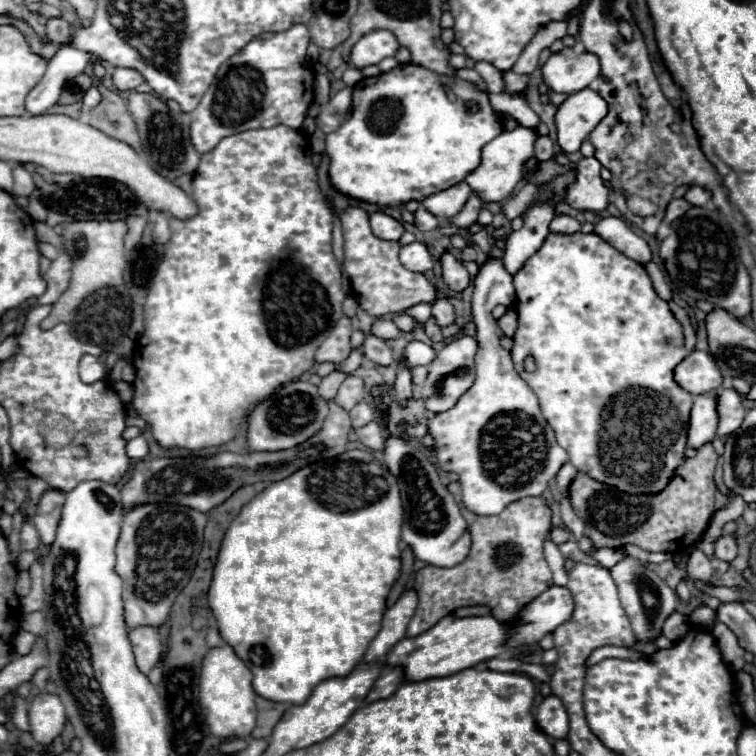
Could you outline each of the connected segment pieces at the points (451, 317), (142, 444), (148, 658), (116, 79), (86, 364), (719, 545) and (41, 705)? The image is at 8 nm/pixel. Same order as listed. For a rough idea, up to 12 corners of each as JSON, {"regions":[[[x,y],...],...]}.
{"regions":[[[448,298],[432,304],[432,316],[440,327],[455,322],[454,306]],[[142,436],[126,444],[126,454],[142,460],[148,454],[148,444]],[[158,628],[130,632],[138,670],[148,674],[162,656]],[[116,68],[116,90],[136,90],[144,78],[136,70]],[[96,356],[80,360],[82,382],[104,380],[106,368]],[[720,536],[714,556],[724,562],[736,558],[736,540]],[[40,692],[30,704],[30,732],[48,746],[62,734],[64,704]]]}

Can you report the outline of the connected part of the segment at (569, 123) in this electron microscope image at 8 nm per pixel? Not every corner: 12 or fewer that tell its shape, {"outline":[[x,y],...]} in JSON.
{"outline":[[594,90],[570,94],[554,116],[562,152],[578,152],[606,102]]}

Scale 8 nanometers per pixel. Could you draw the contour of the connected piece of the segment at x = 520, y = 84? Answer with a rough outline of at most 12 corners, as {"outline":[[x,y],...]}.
{"outline":[[504,74],[504,92],[526,98],[530,74]]}

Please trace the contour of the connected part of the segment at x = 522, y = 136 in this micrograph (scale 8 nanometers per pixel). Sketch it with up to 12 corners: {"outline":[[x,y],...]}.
{"outline":[[524,126],[482,148],[466,176],[486,202],[500,202],[534,158],[536,134]]}

